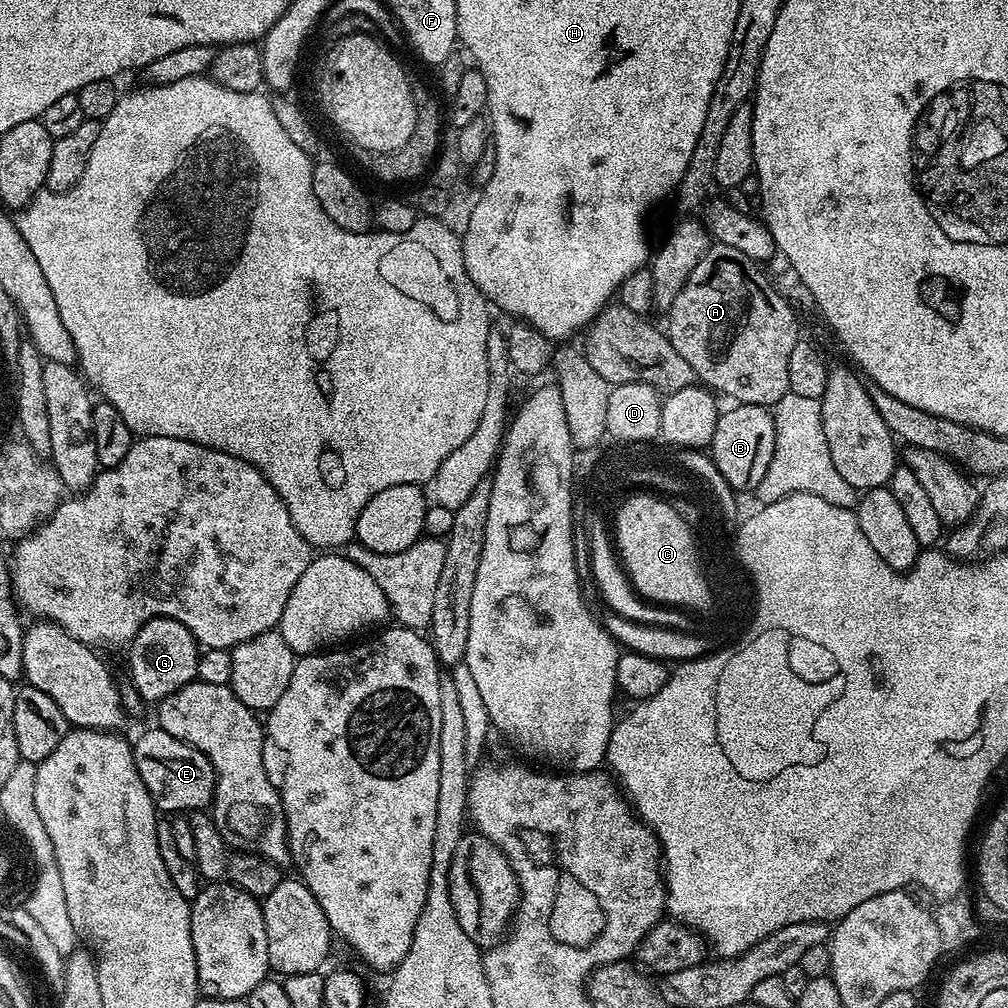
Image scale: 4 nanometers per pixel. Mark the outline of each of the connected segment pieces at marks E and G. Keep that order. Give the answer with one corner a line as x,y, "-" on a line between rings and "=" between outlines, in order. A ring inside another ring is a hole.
158,726
151,727
134,740
132,753
134,766
138,766
138,774
154,802
157,813
191,814
207,809
211,805
212,795
216,792
216,771
210,758
206,758
202,750
166,734
166,730
=
159,616
146,622
142,630
138,630
127,652
128,668
132,671
131,687
138,690
145,702
158,702
196,679
201,649
190,630
186,630
186,626
182,626
182,622
174,618

